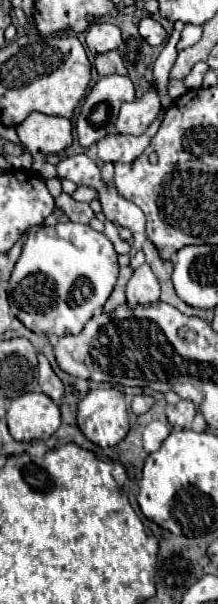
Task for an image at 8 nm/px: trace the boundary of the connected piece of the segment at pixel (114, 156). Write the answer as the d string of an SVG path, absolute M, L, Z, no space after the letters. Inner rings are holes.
M161 109L161 113L157 115L157 119L147 127L147 131L143 135L123 135L123 133L111 133L107 137L103 137L97 143L97 157L99 161L111 161L111 163L131 163L135 161L145 147L151 143L151 139L155 137L161 121L165 117L165 109Z

